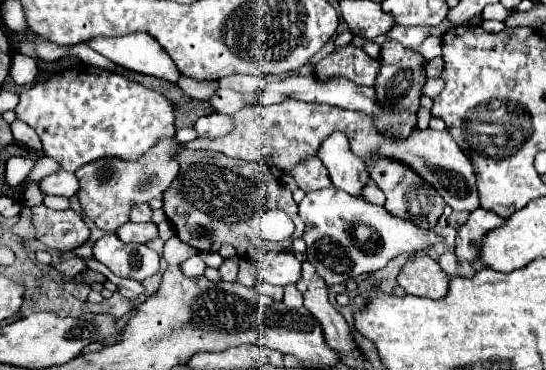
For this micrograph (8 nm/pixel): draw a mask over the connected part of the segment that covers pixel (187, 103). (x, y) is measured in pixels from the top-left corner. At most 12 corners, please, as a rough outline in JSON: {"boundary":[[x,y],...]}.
{"boundary":[[115,72],[157,90],[175,104],[175,128],[193,128],[197,118],[215,112],[209,102],[185,96],[179,86],[153,76]]}

